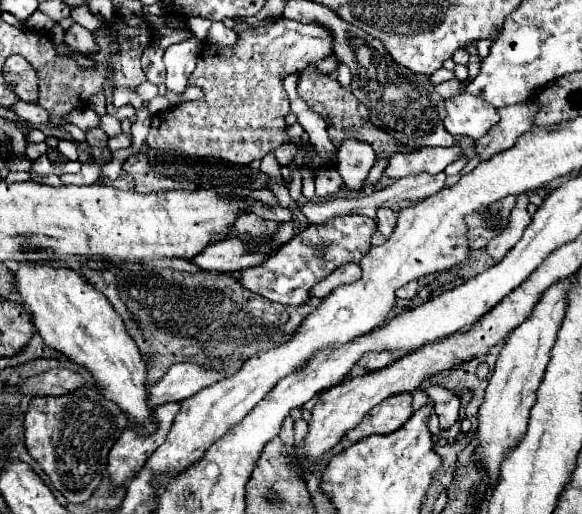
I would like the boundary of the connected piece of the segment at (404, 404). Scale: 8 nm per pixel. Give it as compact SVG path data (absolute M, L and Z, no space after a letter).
M411 394L391 396L383 400L379 406L375 406L355 430L349 430L345 434L345 438L349 438L349 442L355 444L373 434L391 434L399 430L411 418L411 414L413 414Z

